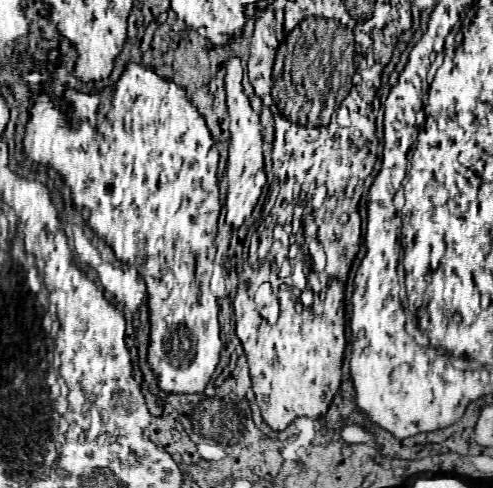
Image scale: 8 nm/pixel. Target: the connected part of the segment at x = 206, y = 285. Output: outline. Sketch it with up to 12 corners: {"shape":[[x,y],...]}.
{"shape":[[129,63],[39,93],[23,149],[147,285],[149,363],[201,393],[219,151],[185,91]]}

